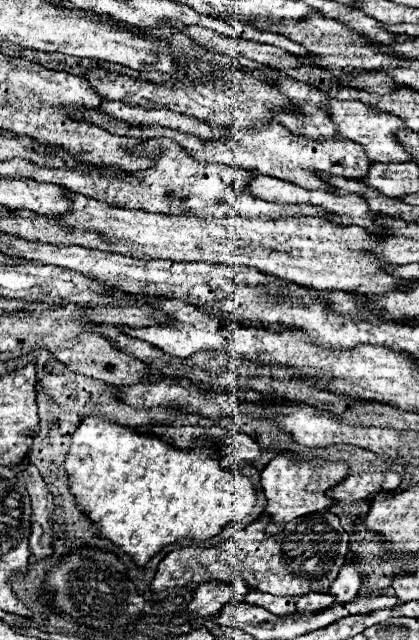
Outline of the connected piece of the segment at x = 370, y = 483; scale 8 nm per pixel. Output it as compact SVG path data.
M364 472L350 474L340 484L332 486L328 496L342 502L356 502L364 498L374 498L380 490L398 488L402 476L398 472Z

